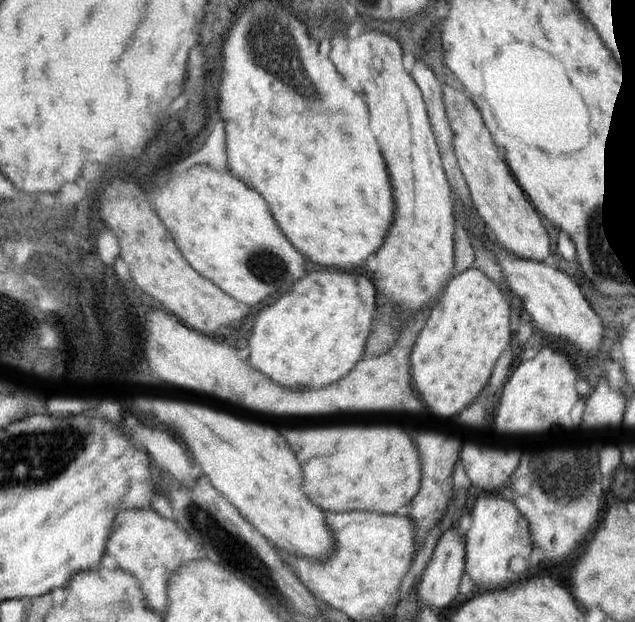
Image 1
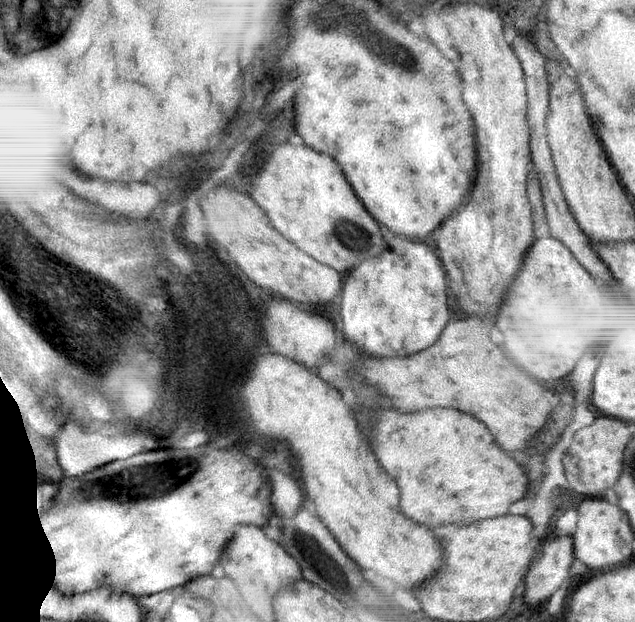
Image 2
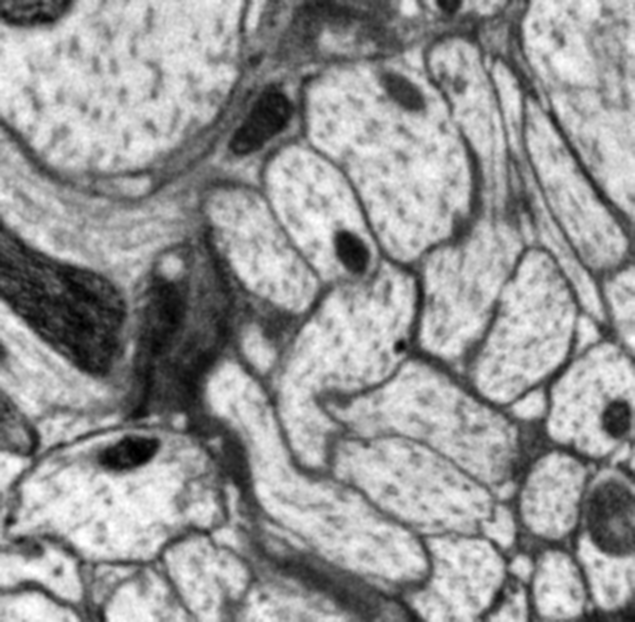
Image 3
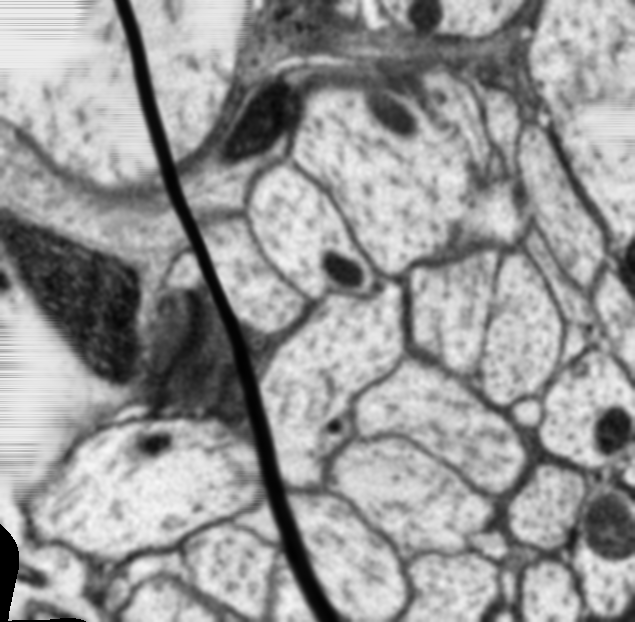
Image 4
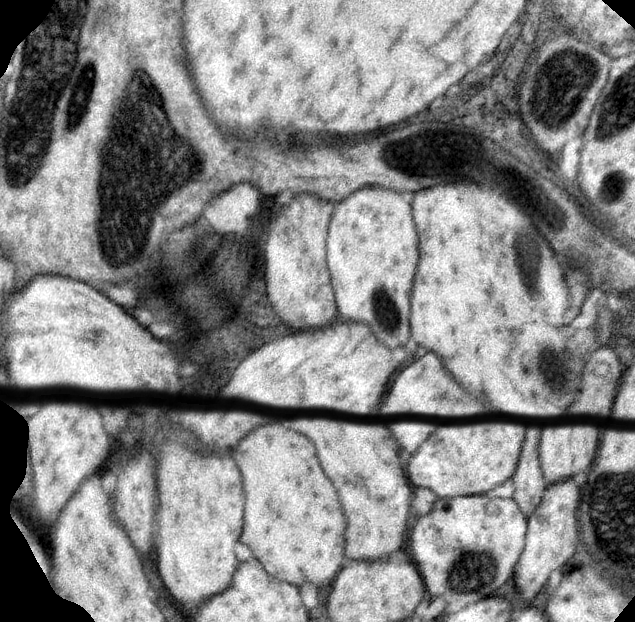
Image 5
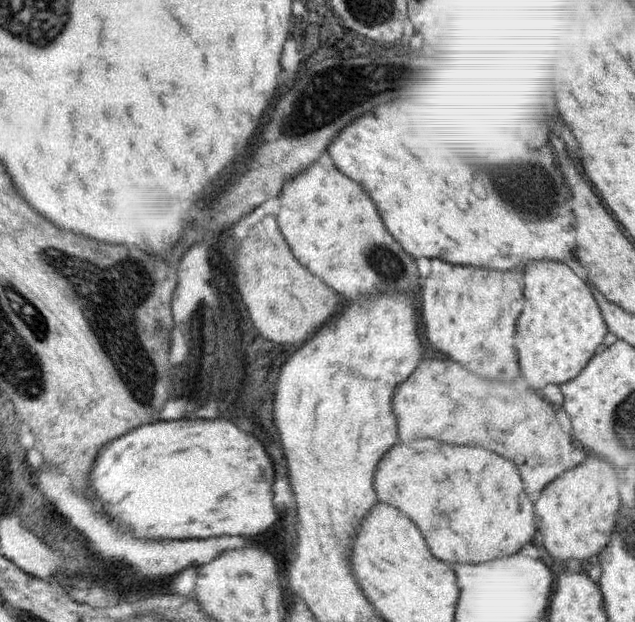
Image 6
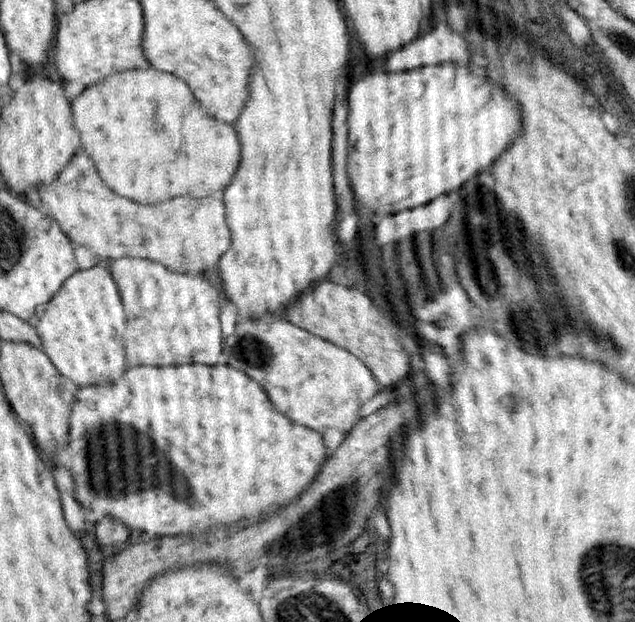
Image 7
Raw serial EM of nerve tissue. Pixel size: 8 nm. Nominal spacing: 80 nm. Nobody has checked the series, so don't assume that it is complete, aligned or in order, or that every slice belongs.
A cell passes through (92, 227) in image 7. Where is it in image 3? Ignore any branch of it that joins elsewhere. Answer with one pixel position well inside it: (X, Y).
(422, 406)

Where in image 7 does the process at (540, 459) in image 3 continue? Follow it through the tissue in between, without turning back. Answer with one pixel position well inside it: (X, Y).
(34, 134)

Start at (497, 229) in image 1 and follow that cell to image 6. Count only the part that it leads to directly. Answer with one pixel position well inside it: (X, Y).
(615, 267)

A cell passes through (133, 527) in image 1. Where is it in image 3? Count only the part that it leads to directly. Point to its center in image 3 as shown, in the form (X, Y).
(209, 579)

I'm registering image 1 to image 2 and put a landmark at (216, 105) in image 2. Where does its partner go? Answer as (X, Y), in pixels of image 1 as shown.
(157, 123)

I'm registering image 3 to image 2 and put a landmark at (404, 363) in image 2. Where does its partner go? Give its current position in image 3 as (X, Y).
(347, 393)

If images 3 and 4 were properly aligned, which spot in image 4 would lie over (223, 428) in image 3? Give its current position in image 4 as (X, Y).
(244, 421)

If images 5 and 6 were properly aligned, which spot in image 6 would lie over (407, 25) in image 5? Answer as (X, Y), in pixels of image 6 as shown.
(200, 21)

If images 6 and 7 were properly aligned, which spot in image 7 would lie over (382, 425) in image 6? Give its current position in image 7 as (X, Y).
(243, 209)

